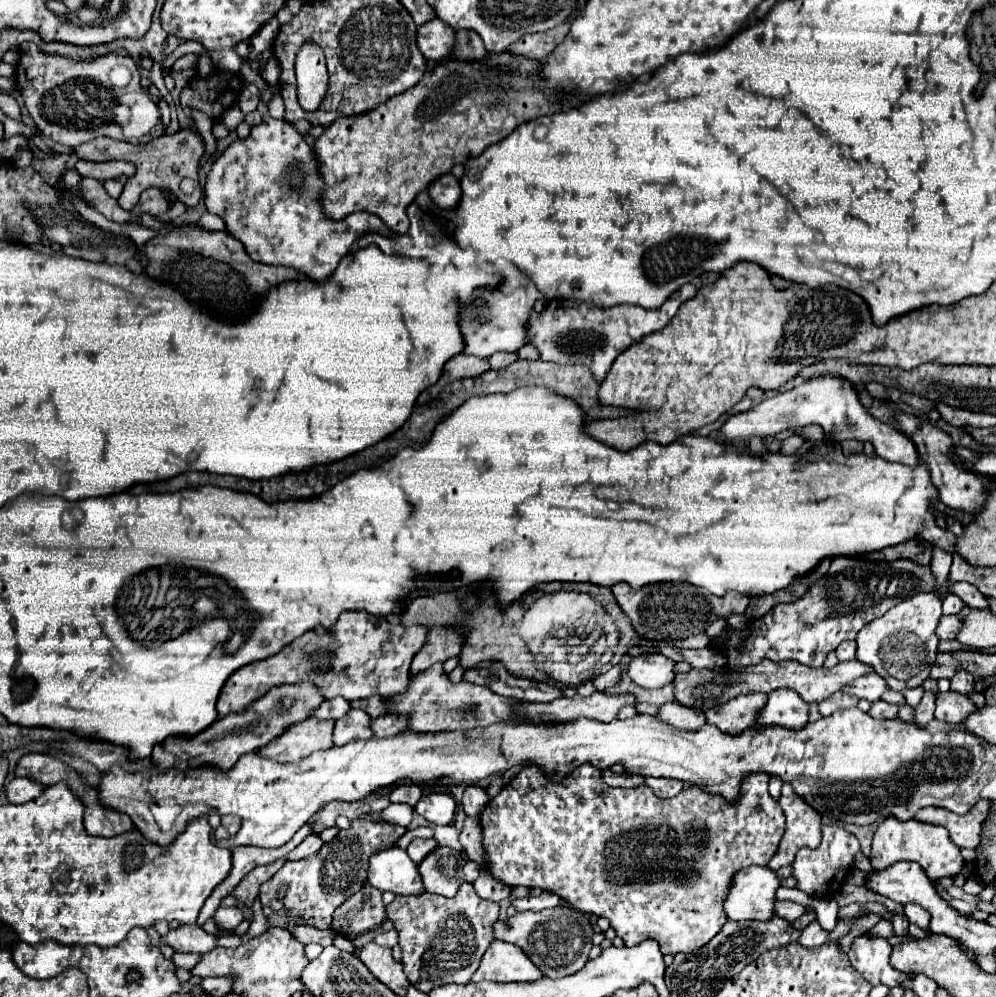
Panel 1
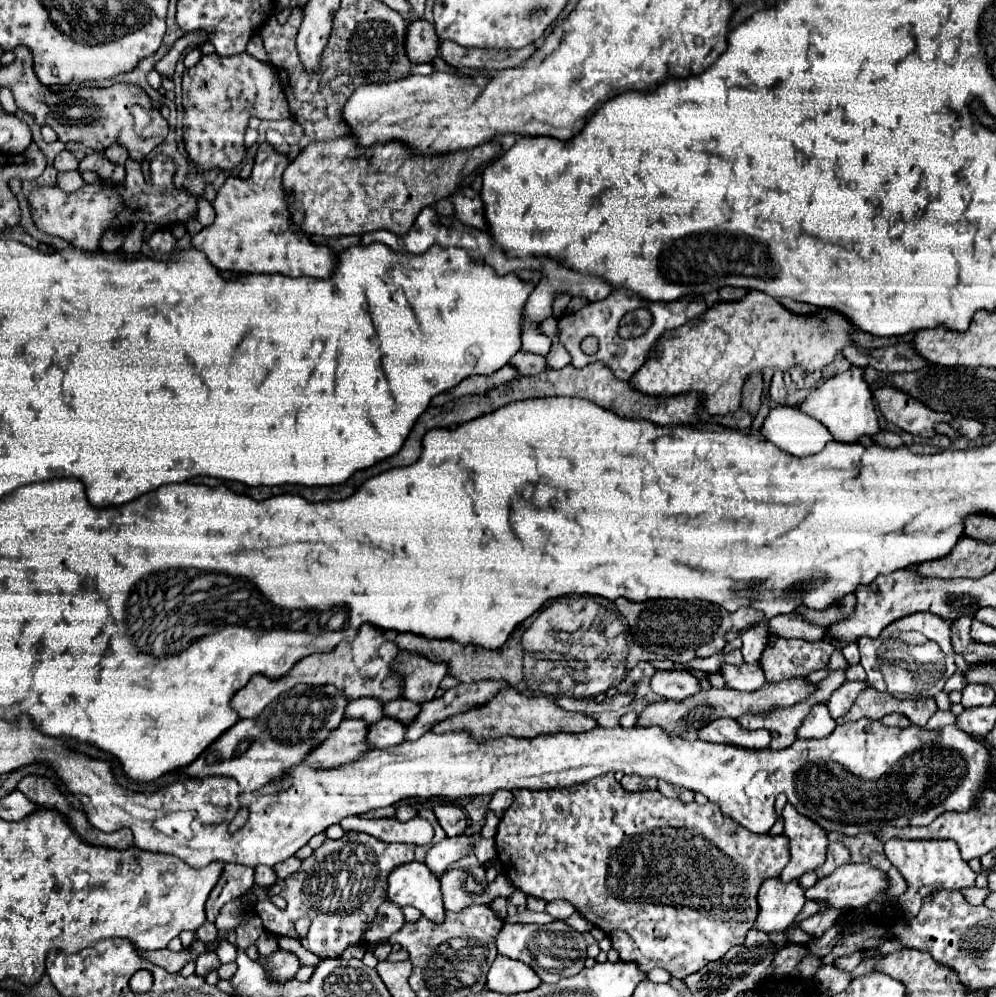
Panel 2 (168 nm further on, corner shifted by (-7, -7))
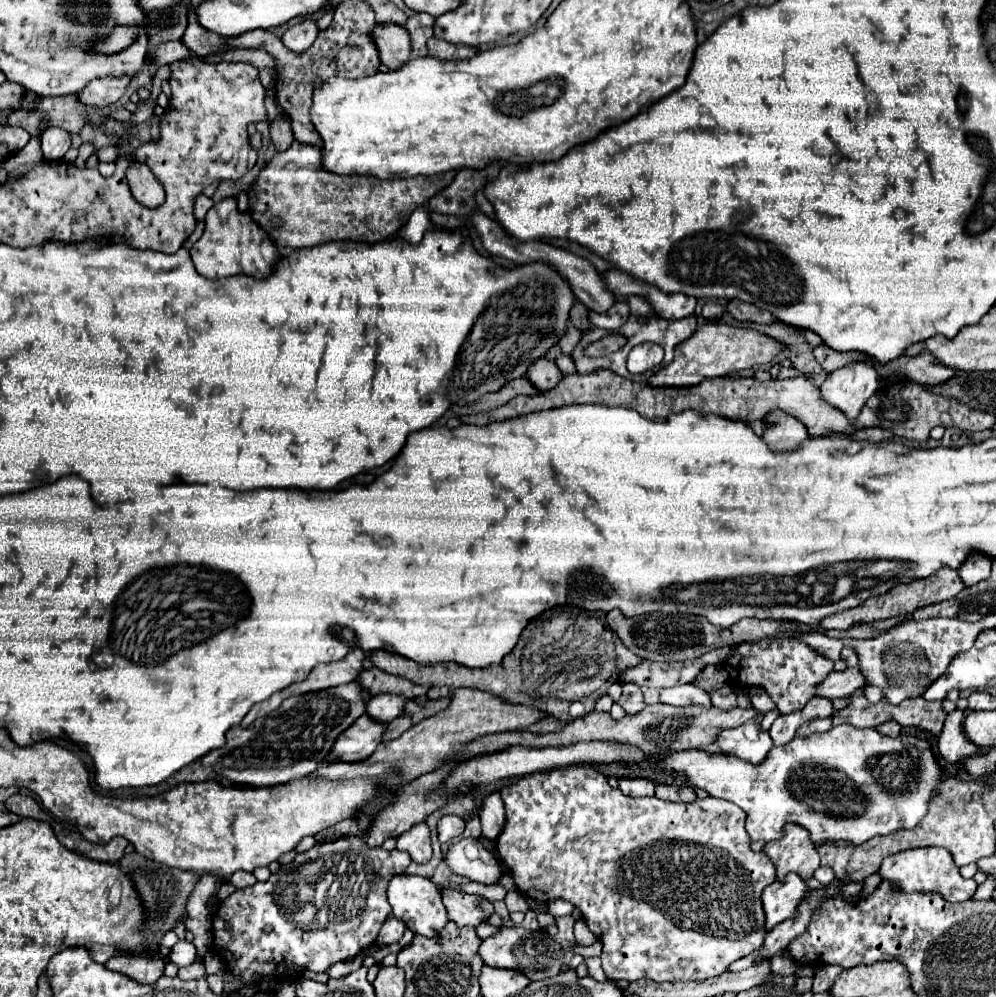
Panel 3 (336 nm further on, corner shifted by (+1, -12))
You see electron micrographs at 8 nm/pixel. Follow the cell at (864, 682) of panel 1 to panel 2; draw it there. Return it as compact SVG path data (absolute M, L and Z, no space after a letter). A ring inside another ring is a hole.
M848 681L840 689L836 689L836 693L832 693L832 697L828 701L830 715L834 719L846 715L850 711L852 703L856 701L856 697L860 695L860 689L864 689L864 685L868 685L868 683L866 681Z

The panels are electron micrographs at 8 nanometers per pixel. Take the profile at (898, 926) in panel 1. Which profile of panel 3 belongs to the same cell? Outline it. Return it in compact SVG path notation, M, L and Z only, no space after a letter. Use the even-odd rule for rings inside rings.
M914 848L890 854L882 860L878 870L882 880L892 880L892 884L902 886L904 892L938 892L948 902L966 902L978 888L974 880L966 880L958 874L958 866L952 860L952 854L944 848Z

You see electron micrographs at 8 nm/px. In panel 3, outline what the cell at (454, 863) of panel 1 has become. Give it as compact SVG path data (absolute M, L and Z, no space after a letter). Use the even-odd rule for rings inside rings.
M454 886L442 888L442 900L448 910L448 920L458 926L478 926L486 922L490 914L494 914L494 906L484 896L466 894Z

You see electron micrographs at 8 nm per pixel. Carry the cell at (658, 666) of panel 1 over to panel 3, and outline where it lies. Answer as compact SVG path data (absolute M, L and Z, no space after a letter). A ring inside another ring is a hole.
M684 684L684 686L672 686L660 690L660 702L670 704L670 706L690 706L690 704L702 704L710 706L708 694L694 686L694 684Z

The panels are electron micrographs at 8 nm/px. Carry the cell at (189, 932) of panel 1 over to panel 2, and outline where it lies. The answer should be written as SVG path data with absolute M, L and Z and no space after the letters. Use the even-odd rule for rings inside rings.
M202 941L192 943L192 951L170 951L170 949L160 949L160 951L144 951L140 953L142 959L166 969L168 973L178 973L188 961L194 961L198 955L206 951L206 945Z

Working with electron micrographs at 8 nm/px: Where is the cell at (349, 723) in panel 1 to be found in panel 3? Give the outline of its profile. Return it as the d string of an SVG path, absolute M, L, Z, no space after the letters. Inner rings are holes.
M402 716L402 718L394 718L392 722L388 722L386 730L382 732L382 744L384 742L390 742L390 740L396 740L402 732L406 732L408 728L412 726L412 720L408 716Z

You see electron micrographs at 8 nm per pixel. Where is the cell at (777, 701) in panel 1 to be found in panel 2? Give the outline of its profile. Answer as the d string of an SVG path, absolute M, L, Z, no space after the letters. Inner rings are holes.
M816 705L812 713L804 719L804 725L800 727L798 739L822 739L828 737L836 727L836 721L830 717L826 705Z

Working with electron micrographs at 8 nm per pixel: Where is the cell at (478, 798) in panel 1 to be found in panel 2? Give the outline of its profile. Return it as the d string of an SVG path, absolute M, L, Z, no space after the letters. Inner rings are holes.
M480 832L474 833L471 837L474 841L474 854L482 866L487 865L497 855L495 839L480 837Z

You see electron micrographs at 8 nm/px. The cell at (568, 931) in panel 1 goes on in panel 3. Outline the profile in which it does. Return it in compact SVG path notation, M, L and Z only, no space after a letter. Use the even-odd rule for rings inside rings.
M504 926L498 934L482 940L480 956L488 966L518 970L530 980L554 978L554 974L560 974L564 966L564 948L554 938L550 938L544 930L526 930L520 926Z

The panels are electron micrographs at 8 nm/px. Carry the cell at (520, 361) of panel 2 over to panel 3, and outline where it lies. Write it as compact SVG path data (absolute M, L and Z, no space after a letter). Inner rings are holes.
M538 358L538 362L532 362L532 368L528 368L526 378L538 390L550 390L558 384L558 380L562 378L562 372L556 368L556 364L552 360Z

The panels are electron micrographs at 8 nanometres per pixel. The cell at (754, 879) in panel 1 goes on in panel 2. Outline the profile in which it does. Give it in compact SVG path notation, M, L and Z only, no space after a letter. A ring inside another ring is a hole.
M768 879L760 887L758 901L760 901L760 917L754 927L758 931L772 933L784 931L792 925L796 915L802 911L806 897L798 879L788 883L780 879Z

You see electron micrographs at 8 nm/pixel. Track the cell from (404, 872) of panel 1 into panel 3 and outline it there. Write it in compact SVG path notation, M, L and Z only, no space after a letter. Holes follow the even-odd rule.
M396 874L396 878L388 884L388 902L392 906L392 914L408 924L408 928L416 934L422 934L426 938L434 938L448 922L446 908L440 898L440 888L434 886L430 878L424 876L412 876L412 874Z

